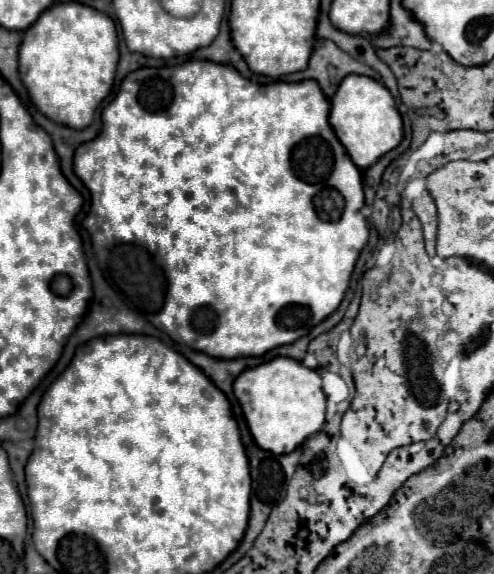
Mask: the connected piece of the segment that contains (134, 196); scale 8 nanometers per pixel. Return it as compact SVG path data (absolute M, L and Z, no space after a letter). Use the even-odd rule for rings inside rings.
M188 61L176 67L160 69L144 67L126 75L118 95L102 111L102 131L98 133L98 137L88 143L82 143L76 149L74 173L88 187L92 199L90 213L84 219L84 227L92 235L92 247L108 247L108 241L116 243L116 239L120 239L120 243L136 243L136 247L144 247L148 255L164 259L164 283L168 283L168 287L164 287L164 299L160 299L160 307L152 311L154 327L166 333L178 333L186 341L186 345L216 359L238 359L250 355L258 357L274 347L288 345L304 337L312 327L324 321L340 305L360 251L368 243L370 231L366 217L362 215L362 175L360 169L352 163L352 159L348 159L348 153L344 151L344 145L336 139L332 127L328 127L330 109L330 100L320 91L320 85L316 81L278 81L258 85L244 79L234 67L212 61ZM316 193L324 195L324 215L320 215L324 217L324 221L318 217L312 201Z

